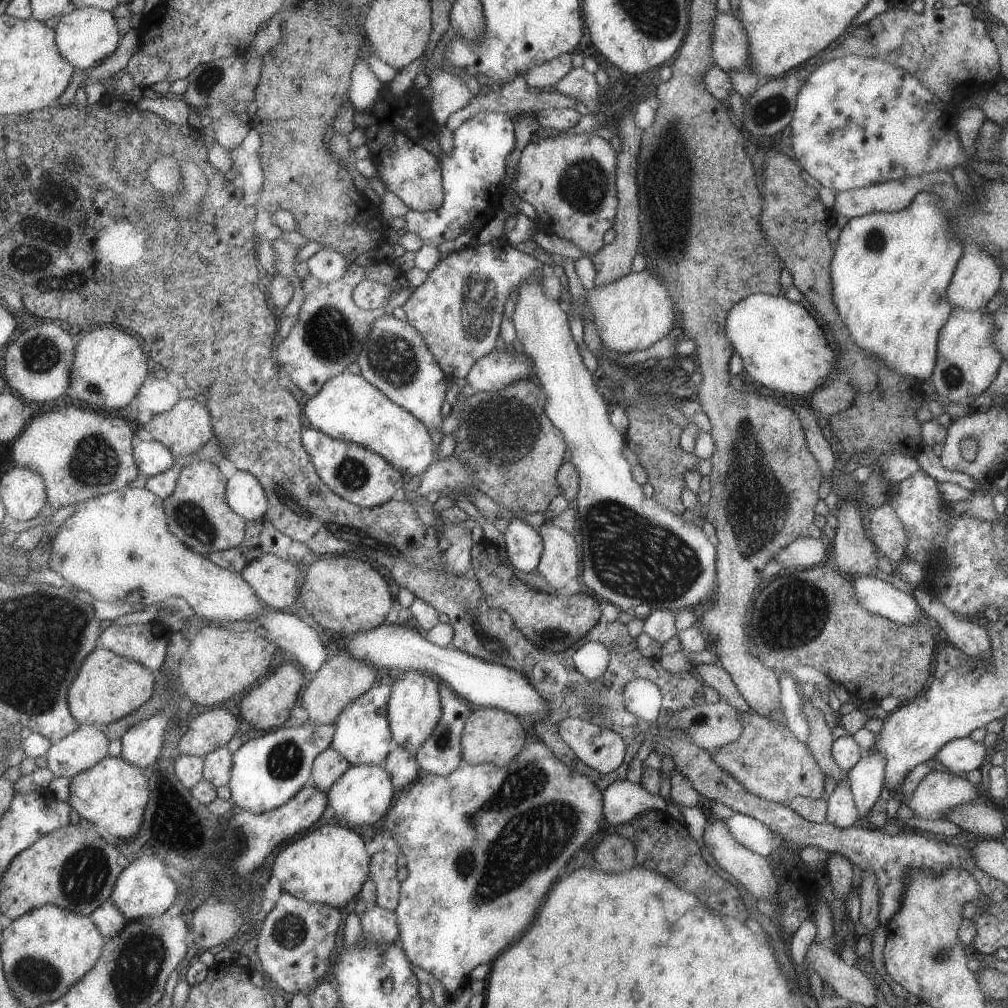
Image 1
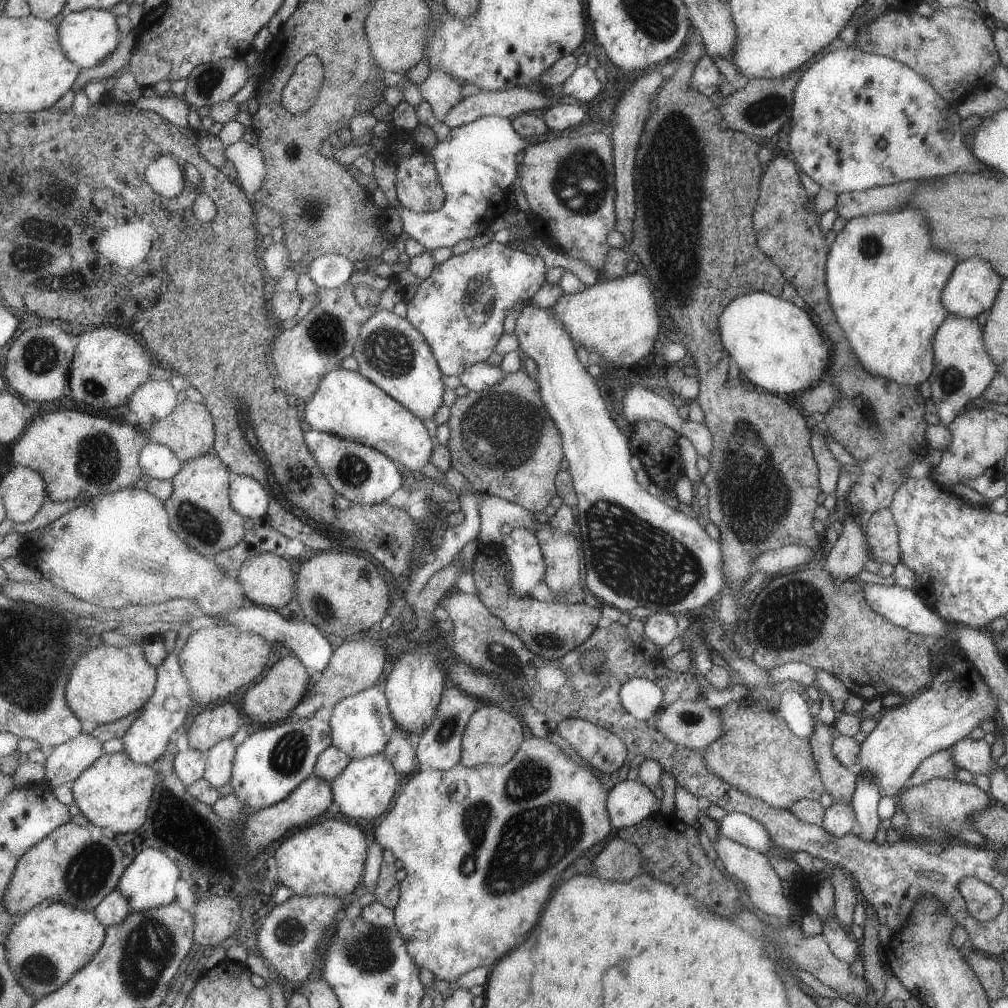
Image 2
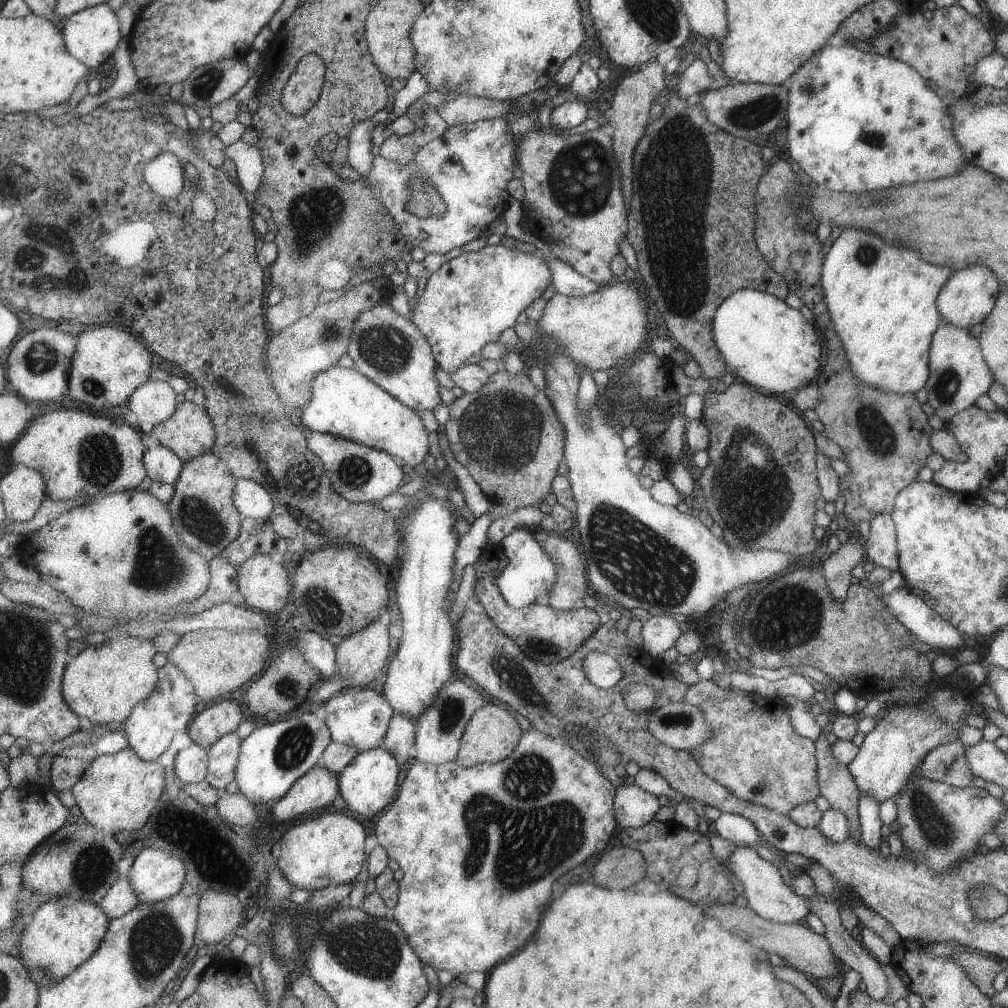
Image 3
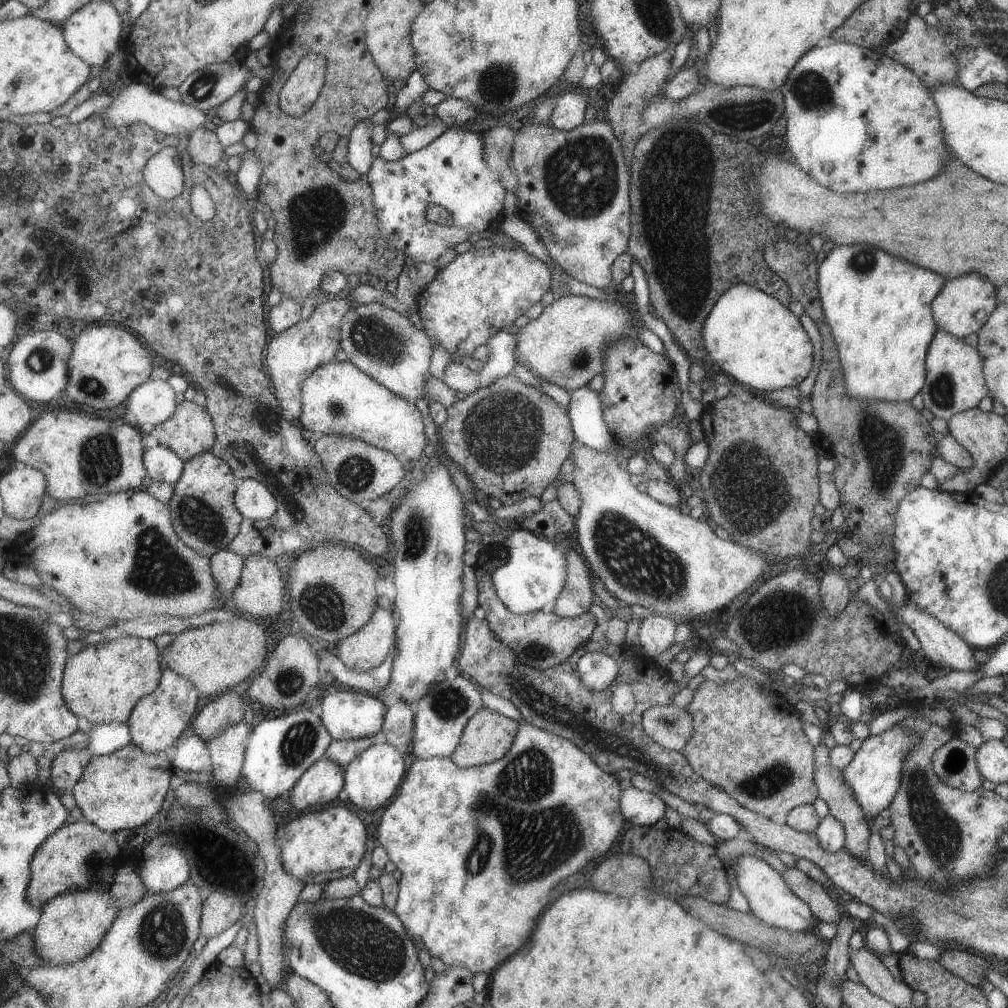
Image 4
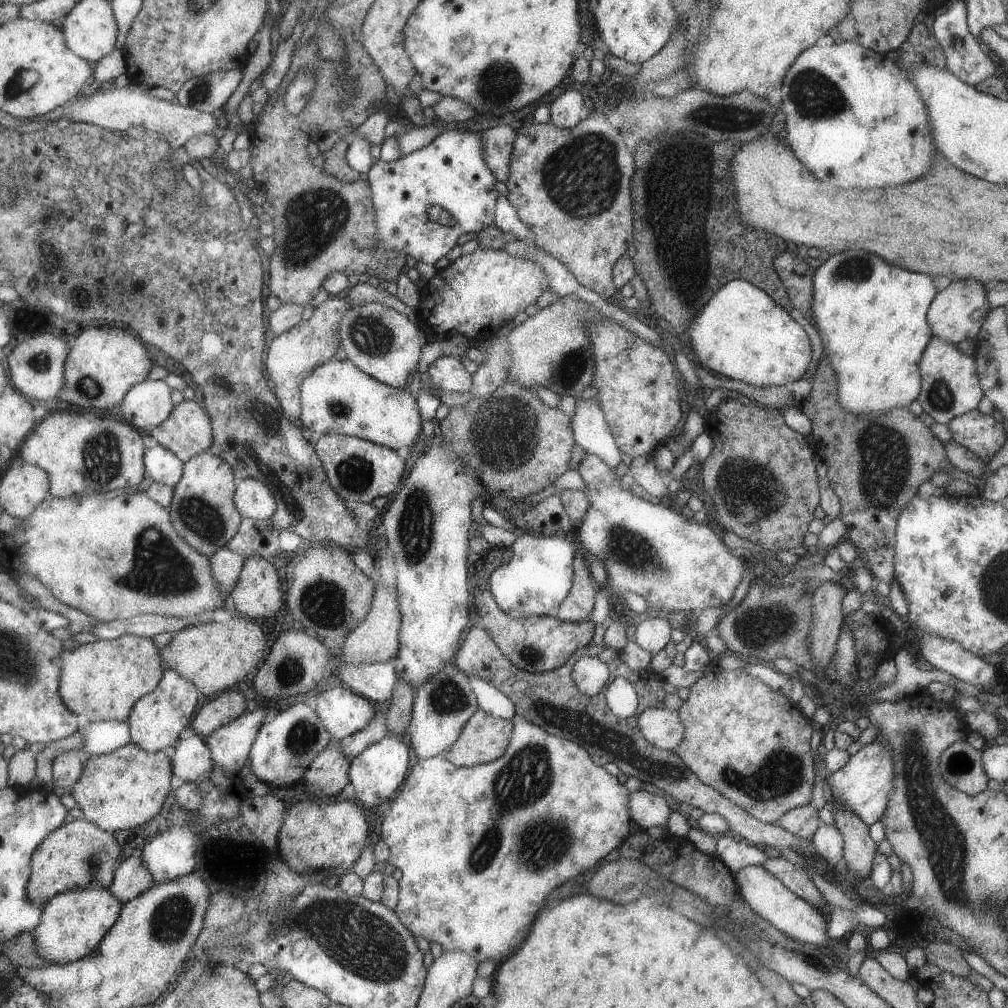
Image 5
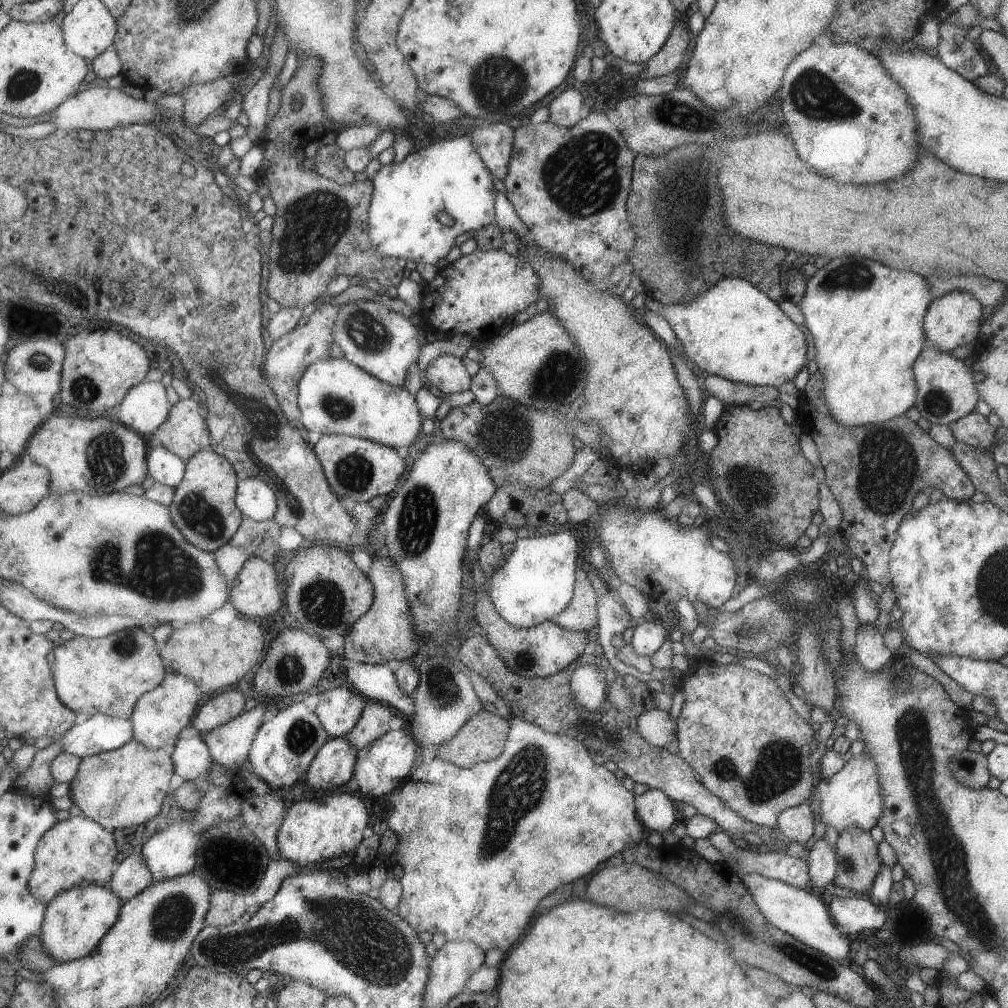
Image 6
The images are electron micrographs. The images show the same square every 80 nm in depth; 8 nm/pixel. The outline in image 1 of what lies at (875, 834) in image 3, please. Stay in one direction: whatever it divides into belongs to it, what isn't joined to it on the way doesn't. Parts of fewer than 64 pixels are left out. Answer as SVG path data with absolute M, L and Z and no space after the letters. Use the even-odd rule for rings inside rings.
M875 749L865 751L860 759L853 764L853 766L846 771L846 777L848 778L850 784L850 791L855 803L855 808L857 809L859 818L866 818L867 821L867 812L873 806L873 803L879 798L879 792L882 788L884 788L884 768L885 768L884 756Z

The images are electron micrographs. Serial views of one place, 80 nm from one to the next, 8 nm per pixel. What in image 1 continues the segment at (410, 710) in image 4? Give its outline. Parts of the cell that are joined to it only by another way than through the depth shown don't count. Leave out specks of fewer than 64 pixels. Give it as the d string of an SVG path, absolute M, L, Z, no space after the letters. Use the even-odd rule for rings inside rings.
M395 745L383 762L383 767L392 776L396 790L407 789L418 780L420 762L416 754L401 745Z

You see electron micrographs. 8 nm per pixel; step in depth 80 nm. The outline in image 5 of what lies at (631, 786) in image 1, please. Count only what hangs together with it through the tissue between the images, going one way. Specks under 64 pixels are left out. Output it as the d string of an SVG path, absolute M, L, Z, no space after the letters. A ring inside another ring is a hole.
M642 790L629 793L628 812L631 814L633 826L639 830L651 826L664 826L664 835L669 835L666 820L672 810L663 797Z

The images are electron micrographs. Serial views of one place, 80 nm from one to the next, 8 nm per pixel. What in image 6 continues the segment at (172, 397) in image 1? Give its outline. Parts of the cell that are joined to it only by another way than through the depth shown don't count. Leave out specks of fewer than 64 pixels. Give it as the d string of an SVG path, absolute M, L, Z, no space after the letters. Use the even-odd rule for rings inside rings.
M143 381L120 404L119 421L149 436L169 418L171 409L167 388L160 381Z

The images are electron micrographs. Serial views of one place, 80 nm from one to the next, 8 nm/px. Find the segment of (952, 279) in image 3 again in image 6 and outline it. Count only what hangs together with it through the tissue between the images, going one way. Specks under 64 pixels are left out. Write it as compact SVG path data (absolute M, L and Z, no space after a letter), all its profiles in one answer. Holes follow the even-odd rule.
M947 291L933 299L924 315L924 347L935 347L940 351L951 352L956 346L973 344L980 332L981 309L985 307L981 300L968 292Z

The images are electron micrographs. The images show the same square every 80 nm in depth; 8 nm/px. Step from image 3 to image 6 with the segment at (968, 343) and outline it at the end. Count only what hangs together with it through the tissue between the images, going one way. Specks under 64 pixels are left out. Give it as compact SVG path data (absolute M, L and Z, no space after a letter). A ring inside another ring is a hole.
M924 347L913 364L913 376L916 382L917 395L915 408L921 418L931 424L945 424L960 419L974 410L980 398L976 386L973 386L971 372L965 364L953 358L951 352L940 351L935 347Z

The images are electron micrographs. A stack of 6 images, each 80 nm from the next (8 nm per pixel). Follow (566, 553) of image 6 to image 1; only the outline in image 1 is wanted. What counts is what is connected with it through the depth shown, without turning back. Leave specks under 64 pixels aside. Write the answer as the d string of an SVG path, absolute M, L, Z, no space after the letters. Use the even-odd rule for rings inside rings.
M513 519L505 532L505 543L508 558L517 570L530 573L539 568L545 543L531 523Z

